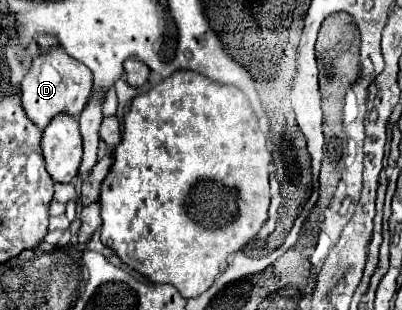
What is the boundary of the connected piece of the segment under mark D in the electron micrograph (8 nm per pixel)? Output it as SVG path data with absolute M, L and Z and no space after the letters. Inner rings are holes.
M63 47L41 49L39 55L31 59L31 67L23 77L23 83L19 83L21 105L25 109L25 115L39 129L43 129L51 121L51 117L55 117L61 111L79 115L89 101L91 87L93 87L91 71L73 57L67 57L67 53L63 53Z

